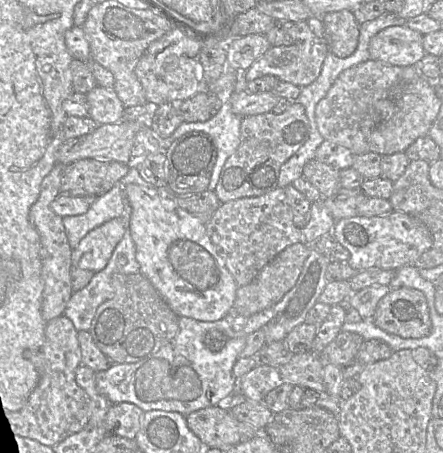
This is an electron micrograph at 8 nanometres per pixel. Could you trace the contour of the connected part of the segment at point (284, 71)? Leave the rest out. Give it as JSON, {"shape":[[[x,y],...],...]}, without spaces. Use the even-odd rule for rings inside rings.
{"shape":[[[312,16],[296,22],[293,43],[287,46],[271,46],[245,72],[242,72],[243,83],[265,75],[276,76],[280,81],[289,82],[298,87],[305,87],[314,82],[320,75],[324,59],[329,52],[321,18]]]}

